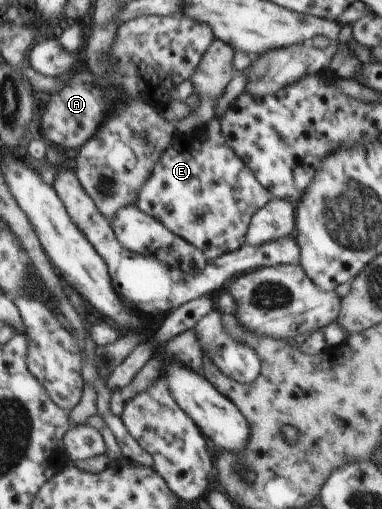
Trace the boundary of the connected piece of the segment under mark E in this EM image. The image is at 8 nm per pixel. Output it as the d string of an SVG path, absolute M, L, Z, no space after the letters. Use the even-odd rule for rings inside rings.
M214 117L211 119L202 132L206 136L205 141L201 140L194 134L190 136L184 134L179 140L177 140L175 136L173 146L171 145L165 152L163 152L162 157L154 164L152 175L145 181L141 192L138 194L136 205L143 212L149 214L149 216L155 217L155 220L162 221L171 232L179 232L177 235L187 238L187 241L190 241L191 244L202 249L209 260L215 260L227 253L238 251L239 248L245 245L250 224L253 222L253 216L257 214L258 210L262 206L265 206L265 204L267 204L274 196L258 181L258 177L254 175L254 172L251 172L251 169L247 168L247 165L241 160L241 158L239 158L239 155L226 143L226 138L222 133L219 118Z

